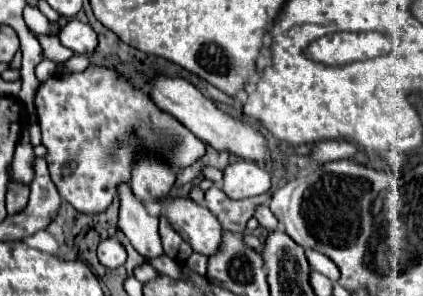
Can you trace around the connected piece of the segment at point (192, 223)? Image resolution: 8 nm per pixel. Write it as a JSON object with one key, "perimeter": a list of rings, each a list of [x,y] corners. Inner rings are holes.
{"perimeter":[[[162,199],[162,215],[168,217],[174,231],[190,243],[190,247],[204,255],[212,257],[220,251],[222,245],[222,227],[220,221],[204,207],[188,199]]]}

